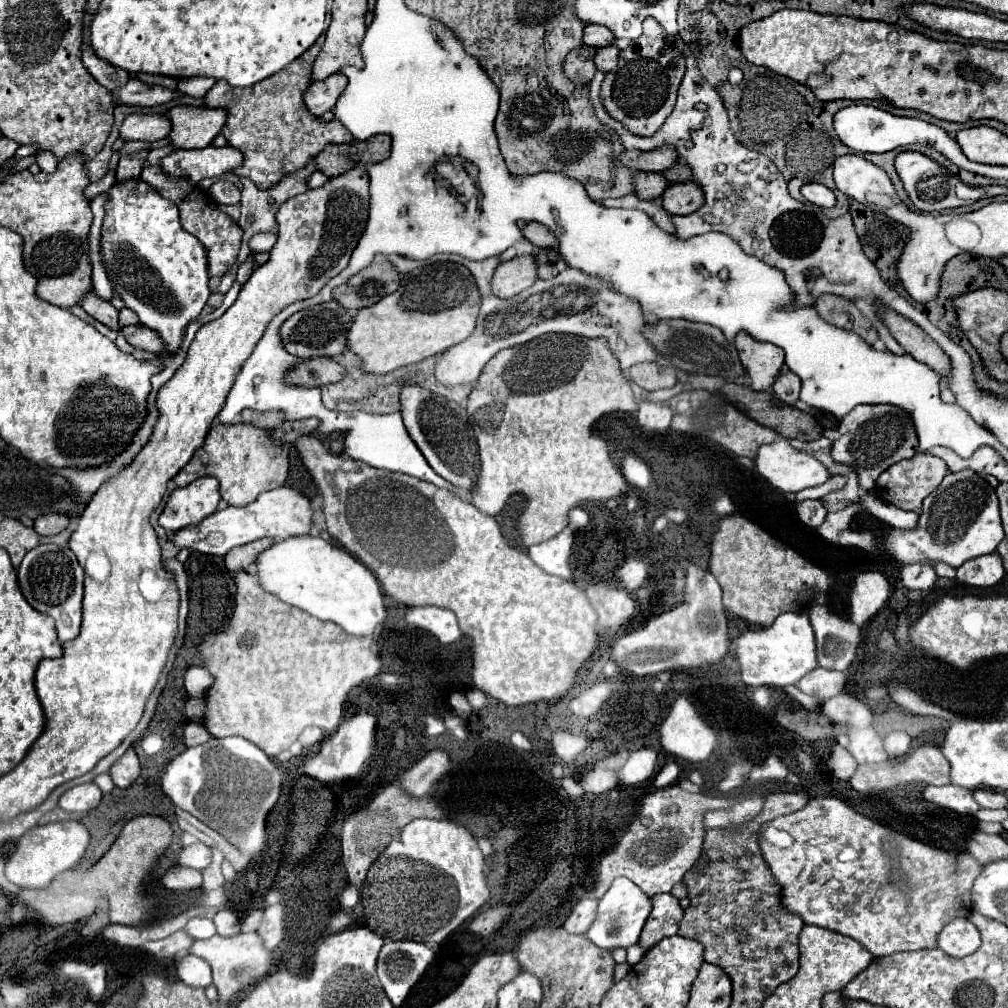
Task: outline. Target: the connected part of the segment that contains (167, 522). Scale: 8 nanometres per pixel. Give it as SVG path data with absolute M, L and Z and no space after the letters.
M200 477L190 485L172 491L158 521L166 531L180 531L198 525L202 519L212 515L218 503L218 481L214 477Z

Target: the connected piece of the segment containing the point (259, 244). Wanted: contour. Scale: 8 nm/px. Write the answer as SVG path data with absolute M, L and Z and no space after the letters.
M259 233L254 235L249 242L253 254L258 252L269 252L276 243L276 233Z

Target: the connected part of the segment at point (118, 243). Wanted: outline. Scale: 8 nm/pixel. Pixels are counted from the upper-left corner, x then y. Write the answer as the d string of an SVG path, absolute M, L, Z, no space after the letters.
M130 179L130 181L124 181L124 183L116 183L114 187L108 189L108 195L110 195L110 201L106 205L106 217L104 217L104 225L102 225L102 253L104 253L104 263L106 263L106 271L108 271L108 279L114 283L114 292L120 296L124 301L125 306L132 309L140 319L140 324L146 327L150 327L155 331L158 331L166 343L166 353L174 353L178 347L180 347L180 337L182 337L182 331L186 329L186 325L190 321L194 321L200 311L204 309L208 297L210 297L210 289L208 289L208 267L206 267L206 251L204 247L200 245L200 241L190 235L188 231L182 229L180 225L180 215L178 215L178 207L160 197L148 183L144 183L142 179Z

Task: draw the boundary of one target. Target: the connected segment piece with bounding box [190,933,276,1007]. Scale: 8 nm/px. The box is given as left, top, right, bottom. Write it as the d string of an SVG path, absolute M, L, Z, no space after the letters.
M240 933L236 937L220 937L214 935L210 939L204 941L196 941L190 947L192 955L202 957L204 961L208 961L208 965L212 967L212 975L214 975L214 985L218 989L218 999L222 1005L230 1007L232 999L244 991L246 987L250 987L252 983L262 981L264 977L268 977L272 973L272 967L276 967L274 955L272 951L268 951L260 939L258 933Z

